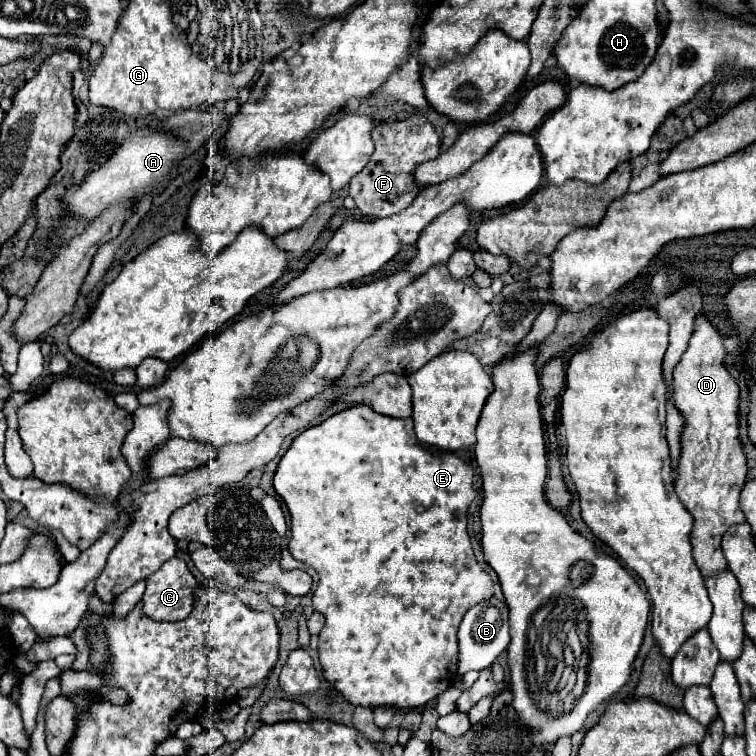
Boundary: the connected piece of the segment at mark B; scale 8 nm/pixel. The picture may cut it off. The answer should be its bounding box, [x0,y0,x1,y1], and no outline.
[459,597,509,673]

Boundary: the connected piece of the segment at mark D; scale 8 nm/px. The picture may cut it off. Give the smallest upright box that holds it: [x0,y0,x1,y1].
[673,315,747,577]

